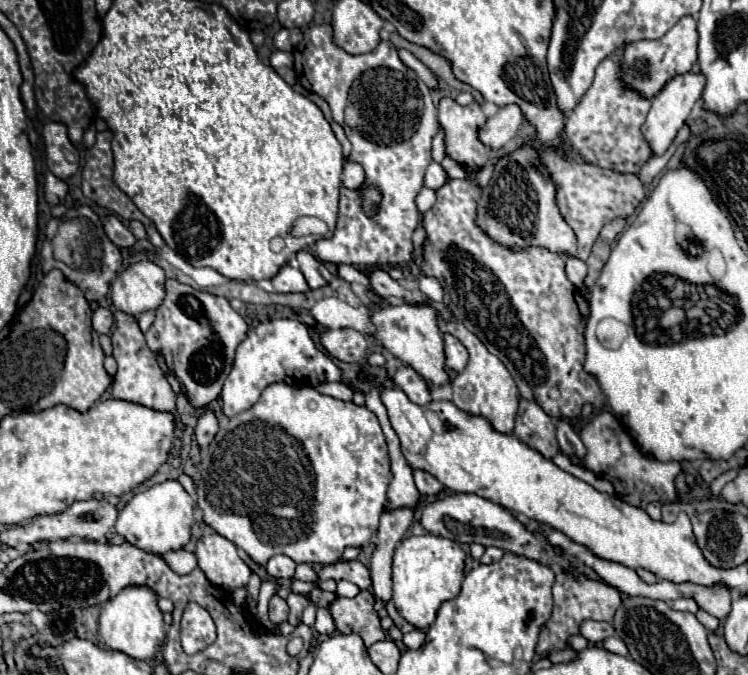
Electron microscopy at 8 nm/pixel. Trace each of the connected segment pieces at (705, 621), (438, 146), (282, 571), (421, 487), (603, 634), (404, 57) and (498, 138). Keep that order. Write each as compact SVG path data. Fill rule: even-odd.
M698 610L696 612L696 618L700 620L700 624L702 626L706 626L710 632L714 632L718 626L720 626L720 620L718 618L714 618L712 614L708 614L708 612L702 612L702 610Z
M442 130L432 142L432 160L438 164L444 160L444 134L442 134Z
M274 556L266 564L266 570L274 578L292 578L294 570L296 570L296 564L288 556Z
M412 470L412 474L414 474L414 484L416 484L416 488L418 488L420 494L424 494L424 496L434 496L434 494L442 492L444 486L442 486L434 476L428 476L428 472Z
M584 620L584 624L580 624L580 634L590 642L602 642L608 636L614 636L614 628L608 622L596 622L596 620Z
M404 52L404 54L400 54L400 60L408 66L408 68L412 68L430 88L436 88L438 86L438 78L414 56L414 54L410 54L410 52Z
M508 104L498 110L496 116L488 118L484 128L480 128L480 142L492 150L500 150L508 144L522 126L522 112L516 104Z

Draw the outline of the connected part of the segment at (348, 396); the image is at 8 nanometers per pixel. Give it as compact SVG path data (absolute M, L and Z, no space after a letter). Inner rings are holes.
M322 382L316 386L316 390L320 394L326 394L326 396L332 396L332 398L338 398L338 400L351 401L354 390L342 382Z

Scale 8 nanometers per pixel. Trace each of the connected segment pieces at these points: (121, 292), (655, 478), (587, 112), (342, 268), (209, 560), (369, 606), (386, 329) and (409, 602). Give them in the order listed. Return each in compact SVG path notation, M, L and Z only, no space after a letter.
M136 262L110 284L112 304L132 316L156 310L164 300L164 270L154 262Z
M600 412L592 422L580 432L580 438L586 446L586 460L584 466L594 474L602 474L602 478L614 482L616 494L620 500L636 506L646 508L650 502L674 502L676 500L676 486L674 480L680 474L678 462L660 462L648 458L640 452L640 448L632 442L628 432L624 430L620 420L616 420L610 412Z
M604 58L596 68L592 86L582 96L580 104L566 116L566 140L570 140L570 146L590 164L624 174L638 174L652 154L640 132L648 108L650 100L624 84L620 64L612 58Z
M338 264L338 266L336 266L336 274L338 274L342 280L346 280L346 282L360 282L360 284L364 284L366 288L370 288L368 278L366 278L358 268L354 268L354 266L350 266L350 264Z
M208 534L196 542L194 554L206 578L224 592L234 592L236 588L248 586L252 570L238 556L236 546L228 538L220 534Z
M360 590L354 598L336 596L330 602L330 612L338 632L350 634L356 632L366 646L372 646L378 640L386 638L386 632L380 626L380 616L374 608L374 594L370 590Z
M430 302L422 304L384 304L378 308L370 308L370 322L374 324L376 342L384 346L390 354L410 364L430 386L442 386L448 382L448 372L444 366L444 342L442 332L436 322L436 310Z
M422 534L404 538L396 546L392 564L392 600L398 608L398 614L414 628L426 630L434 622L440 604L460 594L460 584L464 578L464 560L466 552L460 548L460 544L442 536Z

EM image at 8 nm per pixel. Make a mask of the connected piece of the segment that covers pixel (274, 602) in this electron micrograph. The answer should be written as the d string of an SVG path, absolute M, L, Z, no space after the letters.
M272 596L270 600L270 620L274 624L282 624L288 620L288 604L280 596Z

